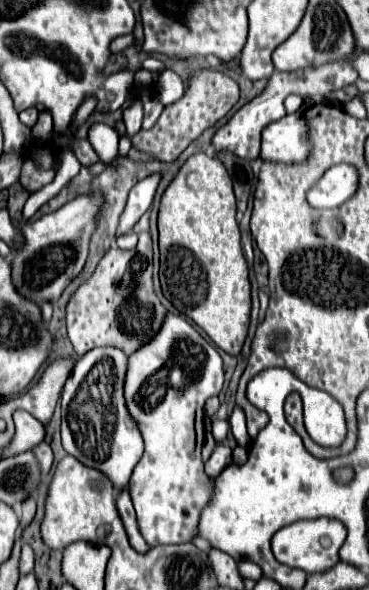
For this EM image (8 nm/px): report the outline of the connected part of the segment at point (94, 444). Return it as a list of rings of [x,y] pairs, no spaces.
[[[115,346],[93,348],[79,358],[61,394],[63,448],[85,466],[105,472],[115,482],[115,488],[123,488],[129,482],[145,450],[143,434],[125,404],[125,374],[127,354],[123,350]]]

